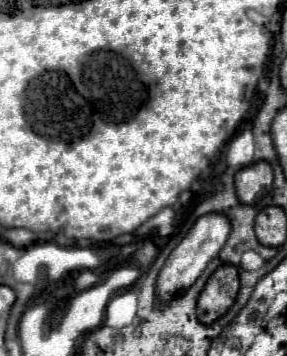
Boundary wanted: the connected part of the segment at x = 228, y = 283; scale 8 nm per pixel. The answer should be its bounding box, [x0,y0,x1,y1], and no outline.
[198,265,238,325]

